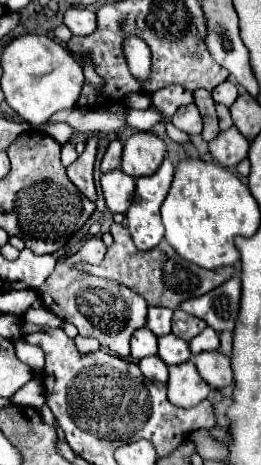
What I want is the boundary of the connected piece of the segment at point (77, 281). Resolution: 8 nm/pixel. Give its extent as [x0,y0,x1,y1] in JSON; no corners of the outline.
[39,236,147,358]

